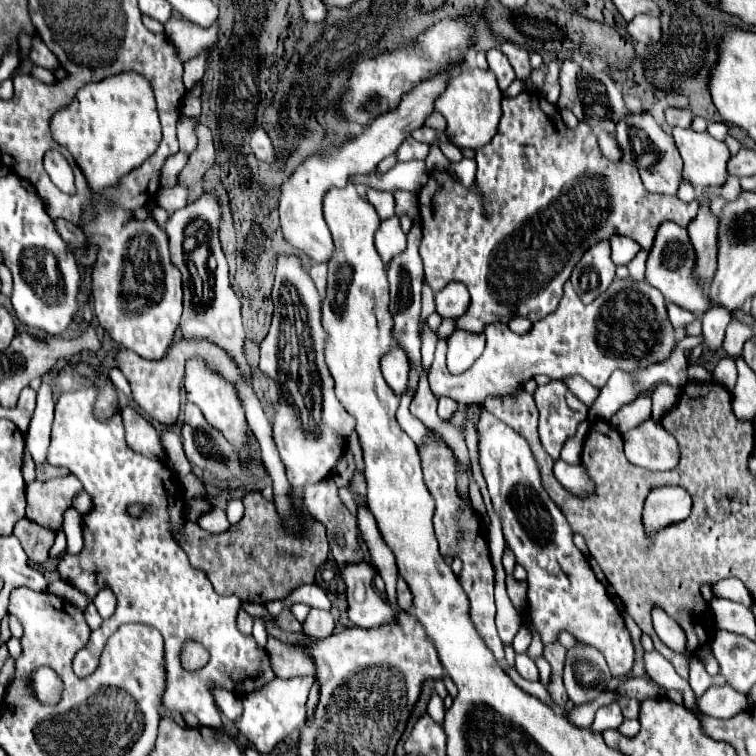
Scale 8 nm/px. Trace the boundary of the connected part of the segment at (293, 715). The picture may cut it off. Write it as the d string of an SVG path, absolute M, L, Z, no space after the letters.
M292 677L292 679L274 679L258 691L252 691L242 697L244 711L234 721L234 727L246 741L256 747L260 753L270 753L276 743L294 733L300 723L306 721L306 699L314 683L314 677Z

